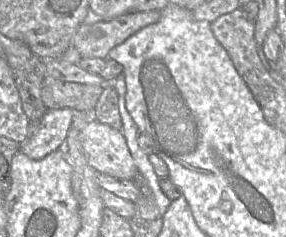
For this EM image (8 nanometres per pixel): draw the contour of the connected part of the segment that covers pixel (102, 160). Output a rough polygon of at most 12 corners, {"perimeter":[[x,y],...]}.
{"perimeter":[[94,119],[80,141],[99,173],[139,173],[122,131]]}

